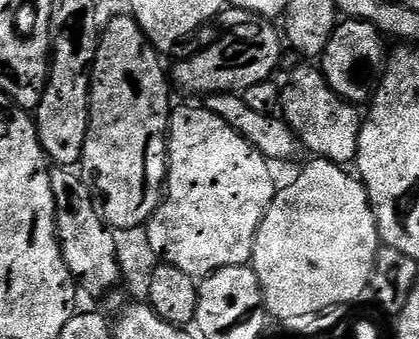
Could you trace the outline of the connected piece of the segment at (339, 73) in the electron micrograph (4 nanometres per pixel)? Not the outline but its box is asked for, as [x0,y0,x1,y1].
[319,19,387,106]

